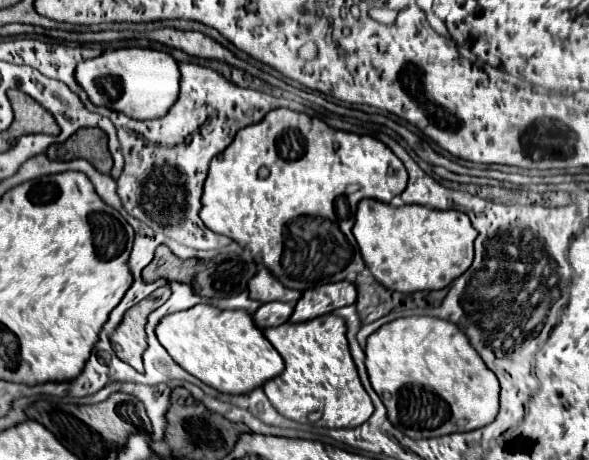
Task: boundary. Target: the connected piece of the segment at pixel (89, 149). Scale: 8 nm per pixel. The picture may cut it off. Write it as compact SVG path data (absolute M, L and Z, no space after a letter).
M81 128L73 134L71 158L89 160L99 172L109 174L113 160L107 150L107 134L97 128Z

